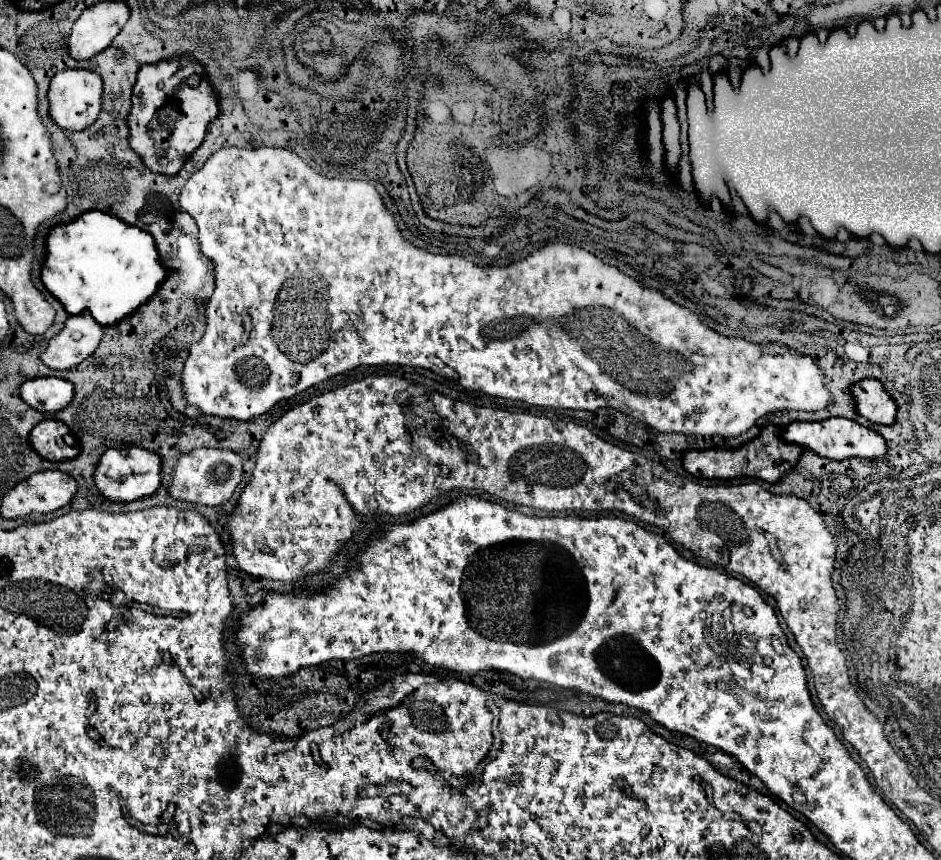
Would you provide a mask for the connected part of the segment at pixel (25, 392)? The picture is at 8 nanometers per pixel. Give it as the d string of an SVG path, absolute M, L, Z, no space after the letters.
M42 376L22 382L20 398L40 412L58 412L70 404L74 396L74 386L68 380Z

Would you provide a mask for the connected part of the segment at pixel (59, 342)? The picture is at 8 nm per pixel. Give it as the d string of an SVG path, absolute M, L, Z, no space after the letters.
M90 314L70 316L64 328L48 342L40 358L52 370L68 370L92 356L100 338L102 328Z

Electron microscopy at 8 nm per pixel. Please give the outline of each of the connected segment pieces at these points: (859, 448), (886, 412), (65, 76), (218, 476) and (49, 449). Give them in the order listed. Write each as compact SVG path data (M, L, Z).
M828 418L822 422L798 422L796 420L782 428L782 438L786 442L796 442L802 448L810 448L812 452L824 458L832 458L832 460L844 460L848 456L858 456L858 458L884 458L886 456L884 438L878 432L848 418Z
M860 380L852 384L856 412L870 422L890 424L896 420L896 404L878 380Z
M64 70L50 80L48 102L48 114L62 130L84 130L98 118L102 104L102 78L92 70Z
M196 448L188 454L182 454L172 470L172 482L168 488L170 498L174 500L184 500L190 504L204 504L204 506L218 506L224 500L228 500L236 484L242 480L242 462L240 456L230 452L230 450L220 450L220 448Z
M44 420L34 426L28 440L32 442L32 448L42 454L44 460L68 460L78 456L78 446L68 446L64 442L64 436L68 432L68 426L64 426L58 420Z

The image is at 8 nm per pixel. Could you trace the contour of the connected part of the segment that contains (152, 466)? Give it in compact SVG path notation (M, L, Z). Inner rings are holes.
M144 448L106 450L94 470L94 482L100 494L112 502L132 502L142 496L150 496L160 488L160 456ZM126 474L126 482L120 484L118 476Z

